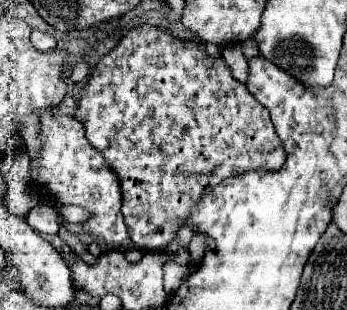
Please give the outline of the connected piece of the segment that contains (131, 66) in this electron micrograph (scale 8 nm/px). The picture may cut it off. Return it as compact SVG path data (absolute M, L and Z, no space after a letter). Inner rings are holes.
M152 25L130 29L120 43L100 59L82 89L76 119L84 125L86 139L104 155L106 163L118 175L128 235L136 247L146 251L176 239L182 219L188 215L186 211L190 211L210 187L248 169L266 167L276 171L286 159L270 113L250 95L244 83L230 75L224 59L208 57L200 41L184 43L172 33Z

